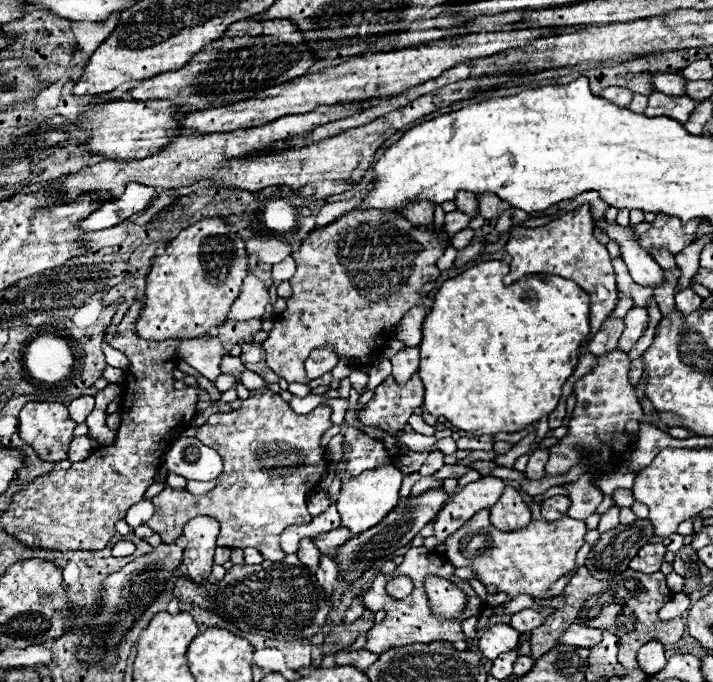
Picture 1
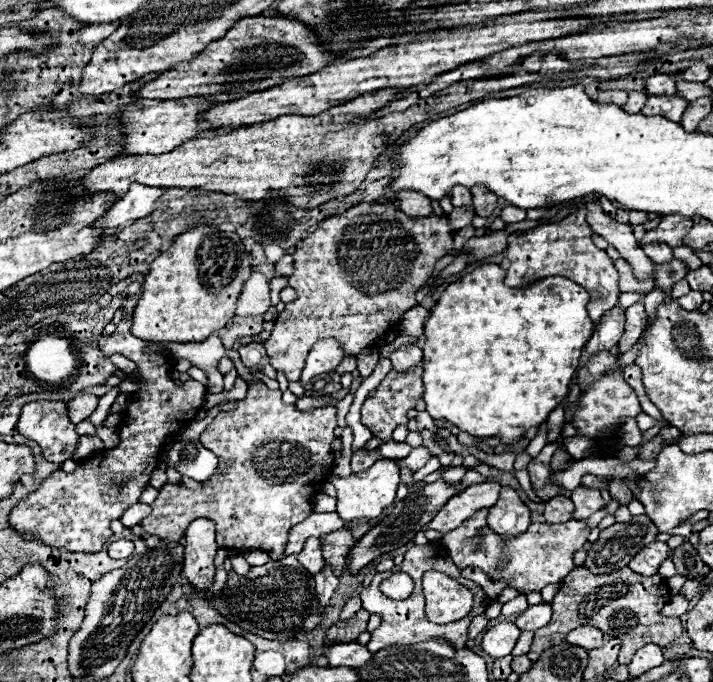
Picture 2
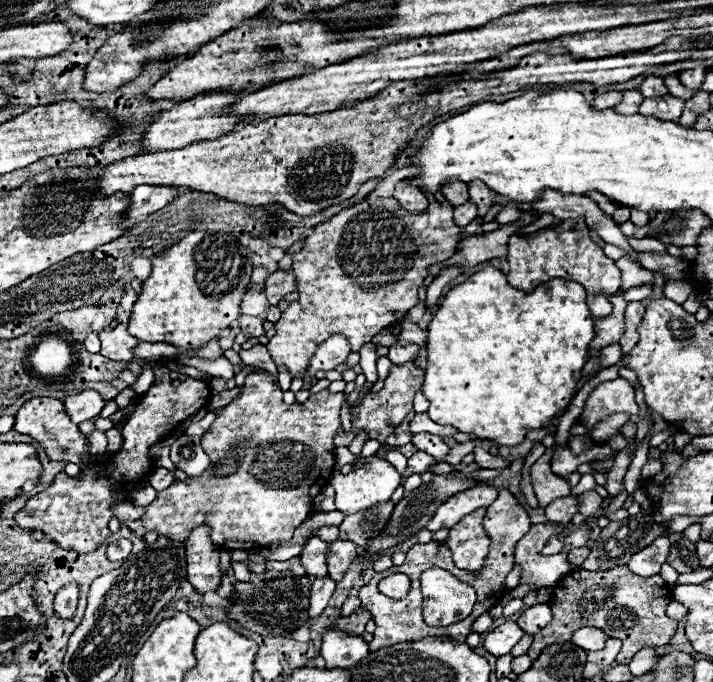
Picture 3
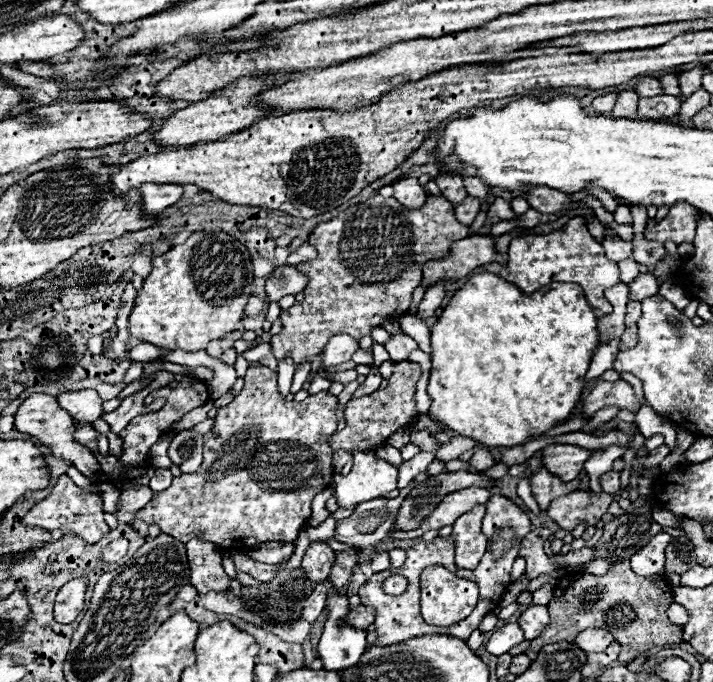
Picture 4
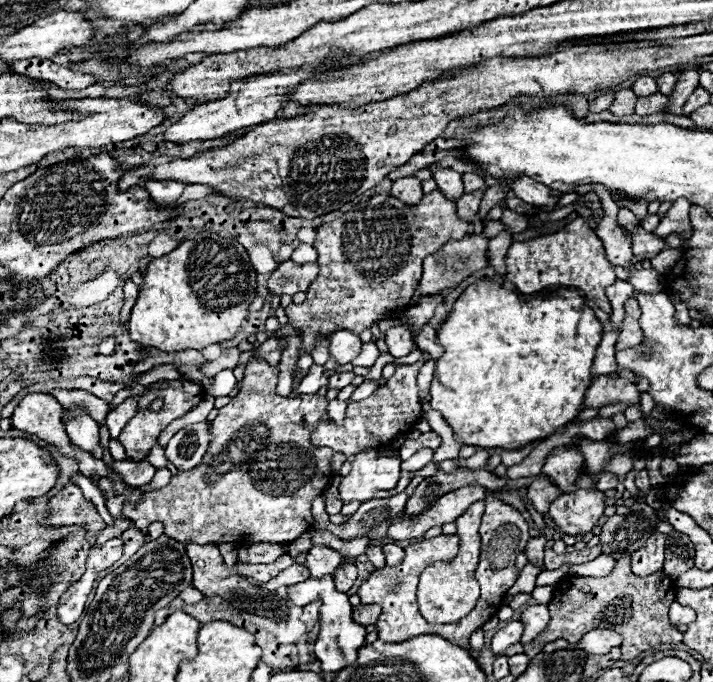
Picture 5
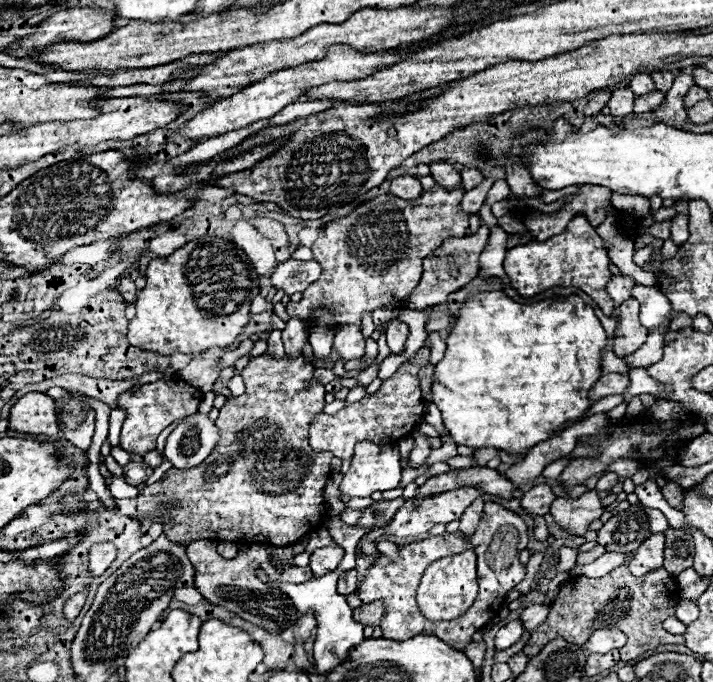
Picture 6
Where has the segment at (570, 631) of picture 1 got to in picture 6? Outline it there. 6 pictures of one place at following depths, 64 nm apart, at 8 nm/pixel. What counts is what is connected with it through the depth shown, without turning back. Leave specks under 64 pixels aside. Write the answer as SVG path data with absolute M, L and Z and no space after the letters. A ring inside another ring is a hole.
M608 628L608 630L596 630L590 634L586 644L582 646L584 650L592 654L608 654L614 648L622 648L626 644L626 636L620 630Z

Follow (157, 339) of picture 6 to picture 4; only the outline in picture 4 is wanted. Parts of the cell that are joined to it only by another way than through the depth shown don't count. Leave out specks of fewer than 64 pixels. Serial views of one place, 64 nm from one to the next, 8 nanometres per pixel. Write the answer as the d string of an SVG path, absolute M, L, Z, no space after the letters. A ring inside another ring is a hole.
M194 232L184 244L152 258L152 272L136 296L128 330L140 342L168 350L204 350L210 340L220 340L240 328L252 284L250 252L224 232Z

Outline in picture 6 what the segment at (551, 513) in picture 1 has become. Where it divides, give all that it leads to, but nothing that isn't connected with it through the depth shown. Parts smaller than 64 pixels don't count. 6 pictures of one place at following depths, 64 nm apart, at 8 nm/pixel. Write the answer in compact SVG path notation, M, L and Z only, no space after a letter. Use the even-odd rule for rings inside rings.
M596 490L584 492L580 498L556 498L550 506L552 518L562 530L572 536L582 536L588 532L588 526L604 514L604 506Z

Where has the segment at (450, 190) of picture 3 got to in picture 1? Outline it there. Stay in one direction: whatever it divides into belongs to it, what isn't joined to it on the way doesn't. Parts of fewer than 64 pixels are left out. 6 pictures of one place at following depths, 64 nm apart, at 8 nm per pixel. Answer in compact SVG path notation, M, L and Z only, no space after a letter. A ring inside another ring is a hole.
M460 192L460 196L456 196L456 208L464 214L468 214L470 218L478 216L478 200L472 192Z

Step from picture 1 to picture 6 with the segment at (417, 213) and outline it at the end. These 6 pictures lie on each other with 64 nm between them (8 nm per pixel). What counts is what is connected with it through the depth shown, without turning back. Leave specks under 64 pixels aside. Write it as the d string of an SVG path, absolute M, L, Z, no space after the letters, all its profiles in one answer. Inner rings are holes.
M398 176L392 186L390 186L390 192L402 200L416 200L422 192L422 186L420 186L420 180L414 178L414 176Z

